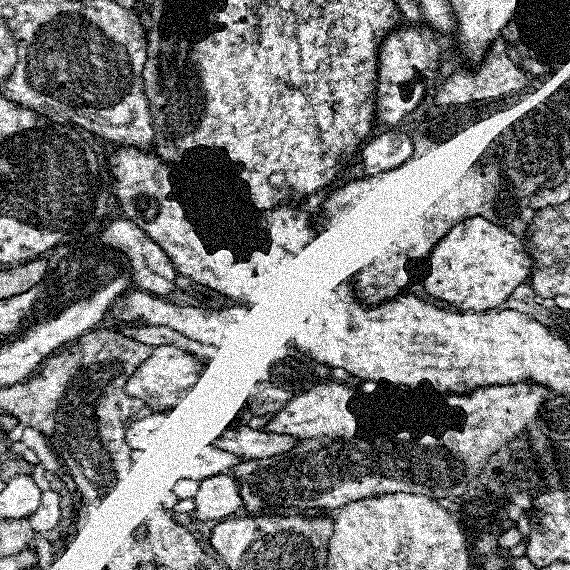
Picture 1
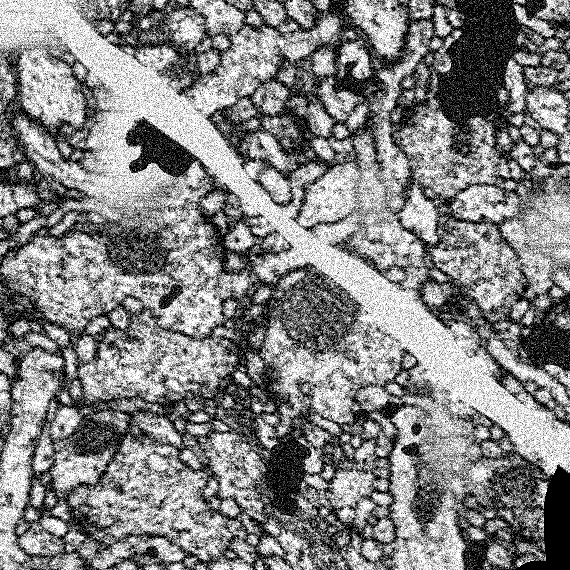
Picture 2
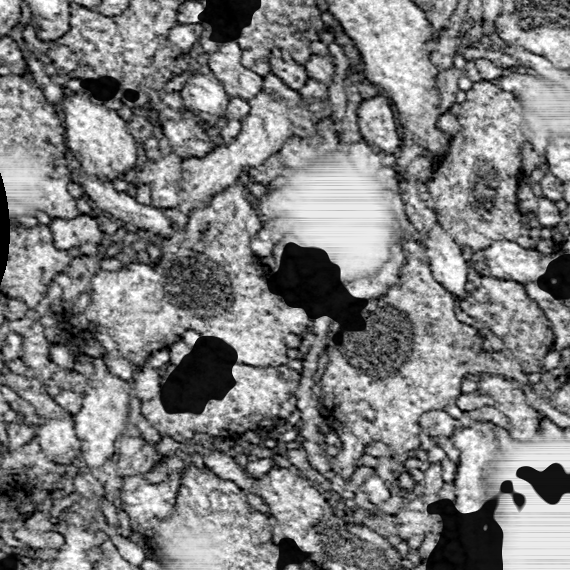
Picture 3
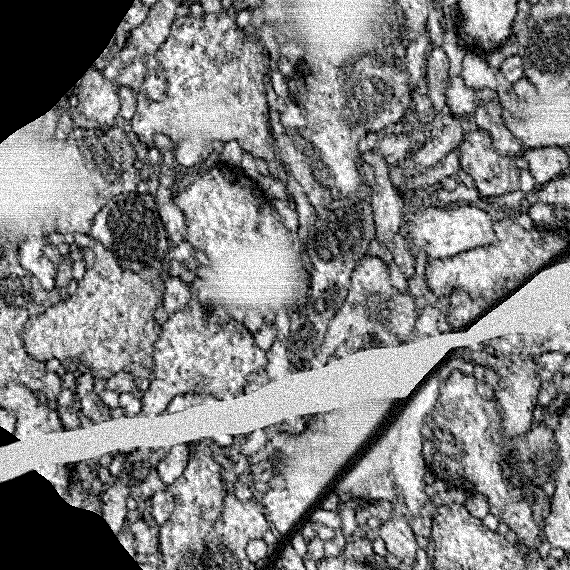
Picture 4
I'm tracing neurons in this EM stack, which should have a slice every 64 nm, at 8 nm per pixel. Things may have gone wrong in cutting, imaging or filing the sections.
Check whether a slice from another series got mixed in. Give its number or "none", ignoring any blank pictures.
1

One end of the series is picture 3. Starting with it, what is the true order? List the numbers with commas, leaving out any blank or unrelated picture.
3, 2, 4

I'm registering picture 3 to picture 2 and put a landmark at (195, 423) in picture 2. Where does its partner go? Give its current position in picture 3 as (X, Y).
(256, 458)

